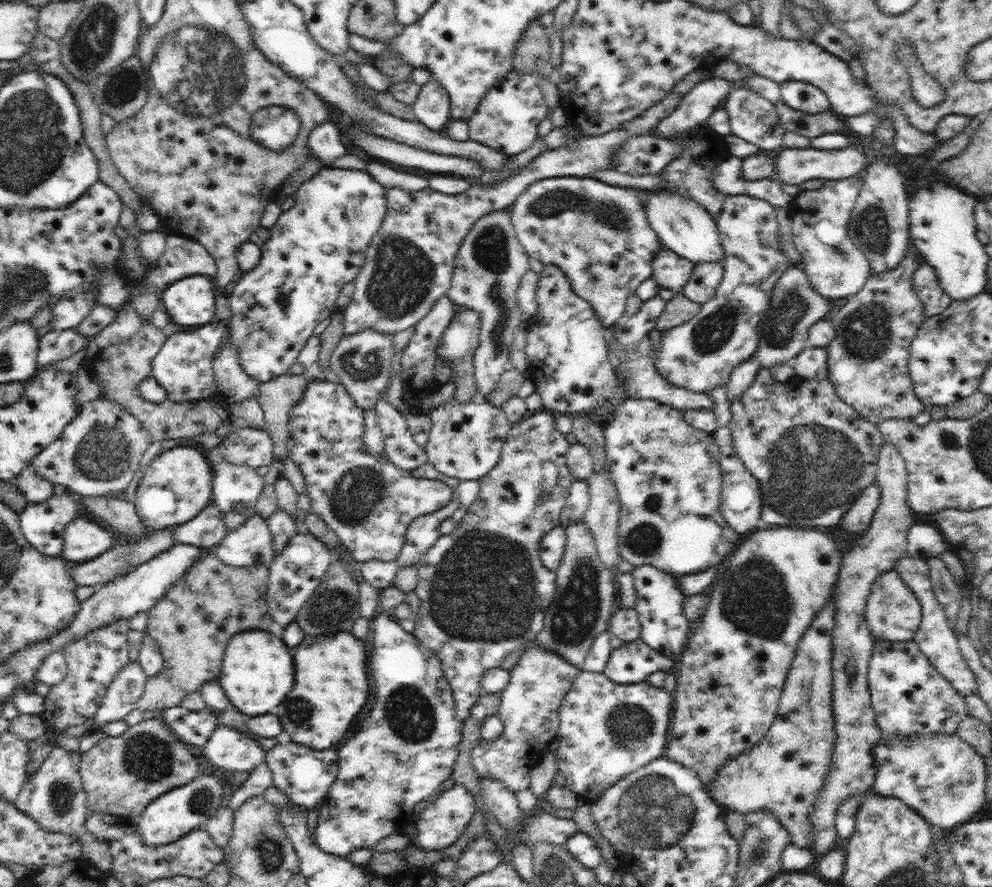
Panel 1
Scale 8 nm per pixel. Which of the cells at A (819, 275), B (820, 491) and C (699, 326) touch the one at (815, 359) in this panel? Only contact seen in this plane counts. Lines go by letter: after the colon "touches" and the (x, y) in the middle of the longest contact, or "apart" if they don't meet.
A: apart
B: touches (810, 379)
C: apart

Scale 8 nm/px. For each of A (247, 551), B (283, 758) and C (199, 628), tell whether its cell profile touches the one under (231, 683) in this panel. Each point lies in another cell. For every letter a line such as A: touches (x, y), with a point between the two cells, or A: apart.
A: apart
B: apart
C: touches (240, 632)

